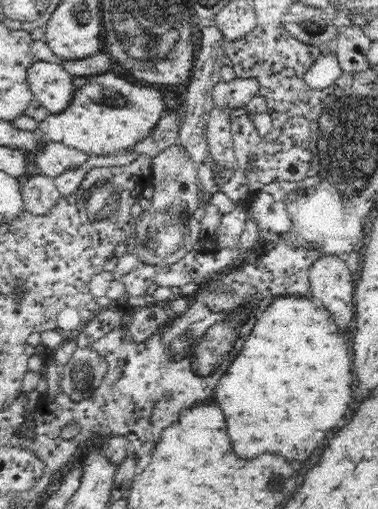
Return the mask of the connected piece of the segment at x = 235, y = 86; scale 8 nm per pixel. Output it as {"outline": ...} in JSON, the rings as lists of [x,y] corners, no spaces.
{"outline":[[[227,75],[225,80],[214,85],[211,92],[213,104],[227,111],[245,107],[259,91],[256,79],[240,79]]]}

